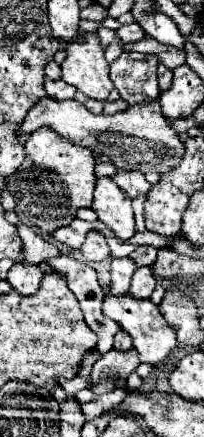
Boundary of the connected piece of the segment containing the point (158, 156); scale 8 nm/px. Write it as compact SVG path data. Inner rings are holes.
M41 97L33 109L29 109L23 123L17 125L17 135L29 135L41 127L55 131L57 135L69 139L73 145L91 149L93 153L107 155L111 163L121 171L141 171L141 173L169 173L173 171L185 155L185 145L173 125L161 117L157 101L151 105L135 105L123 113L115 115L93 115L77 101L57 101L51 97Z

